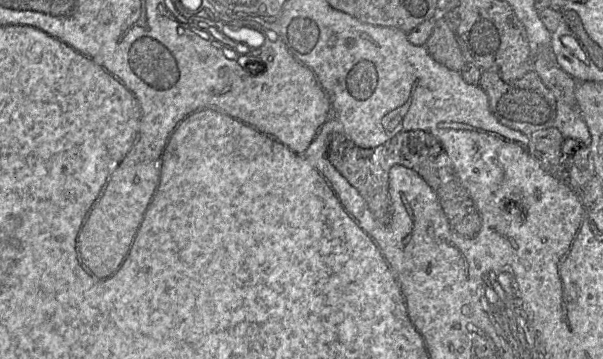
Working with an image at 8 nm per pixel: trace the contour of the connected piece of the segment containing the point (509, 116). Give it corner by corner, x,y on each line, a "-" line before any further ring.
534,70
512,82
503,81
495,72
485,71
481,73
478,85
488,97
493,116
510,129
529,136
538,130
554,127
557,100

